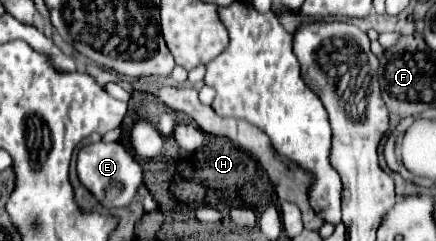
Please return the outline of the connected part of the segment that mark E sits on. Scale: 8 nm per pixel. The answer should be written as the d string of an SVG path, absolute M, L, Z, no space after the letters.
M96 142L84 146L78 152L76 170L82 186L86 186L86 190L108 210L132 204L138 196L138 190L144 186L140 164L134 160L134 156L130 156L130 150L120 142Z

